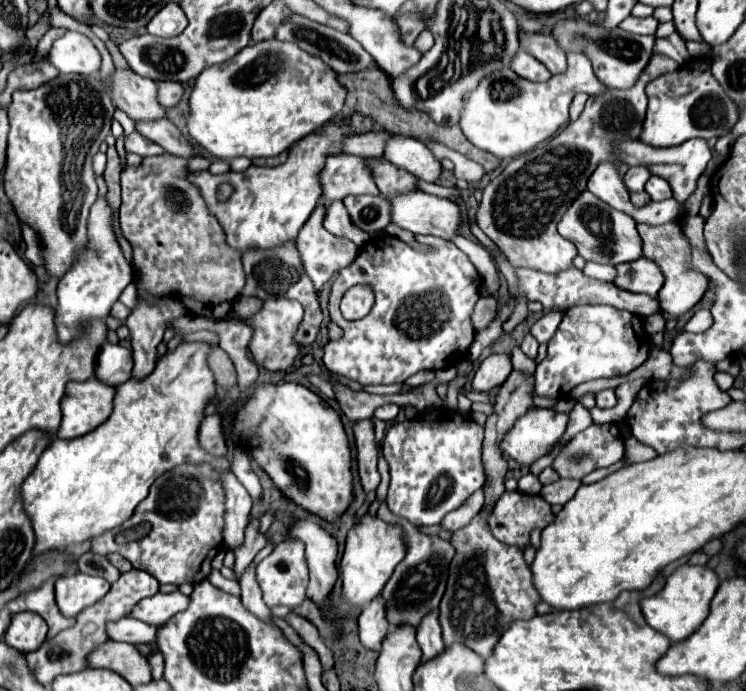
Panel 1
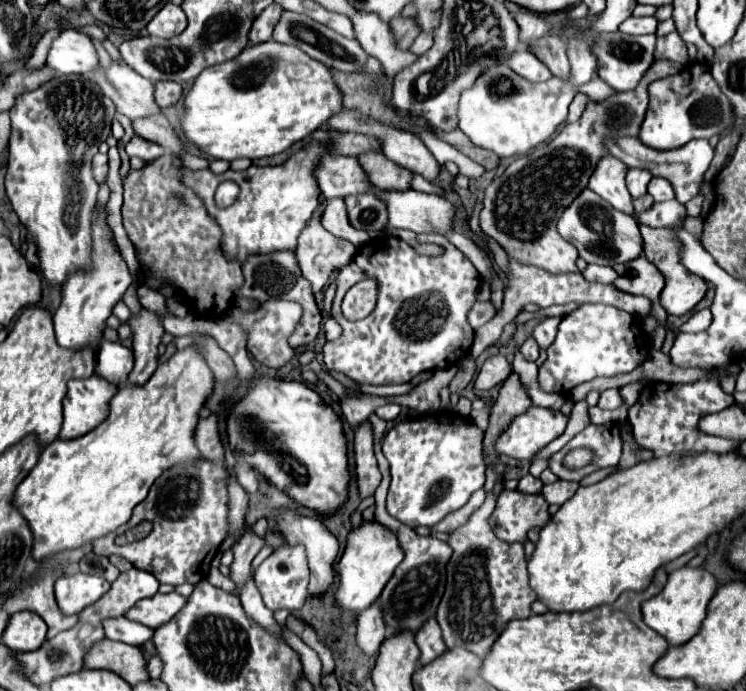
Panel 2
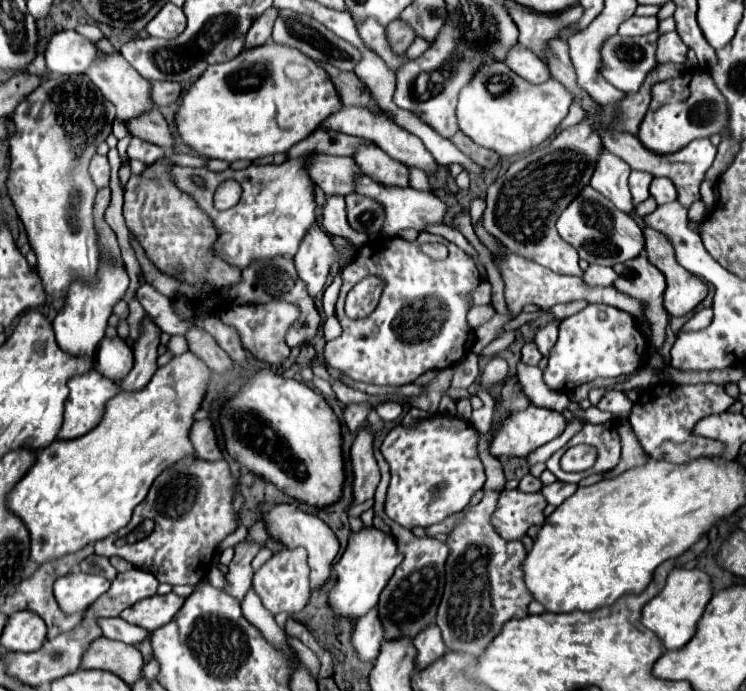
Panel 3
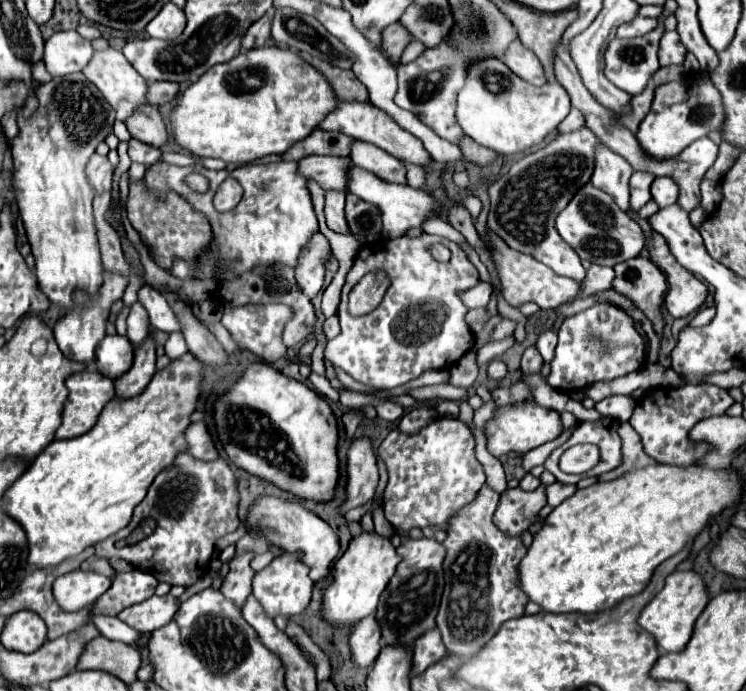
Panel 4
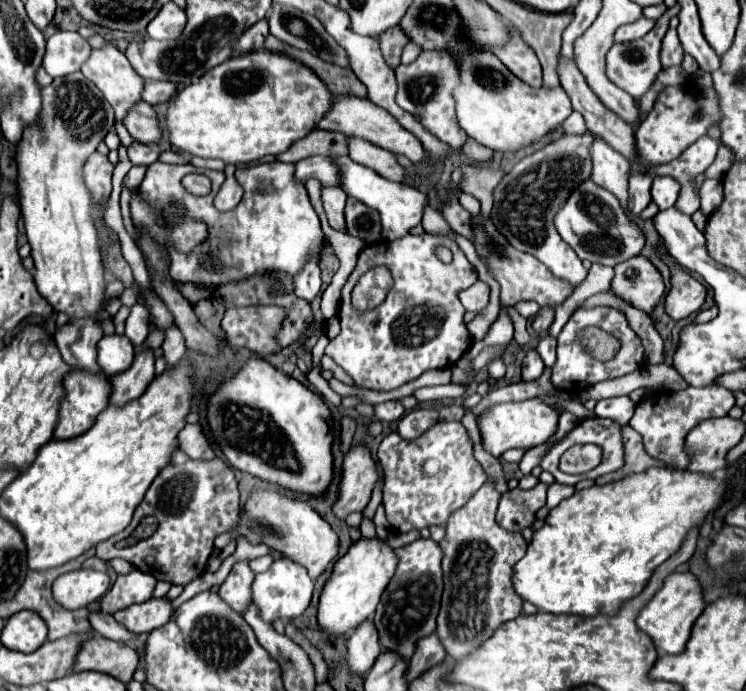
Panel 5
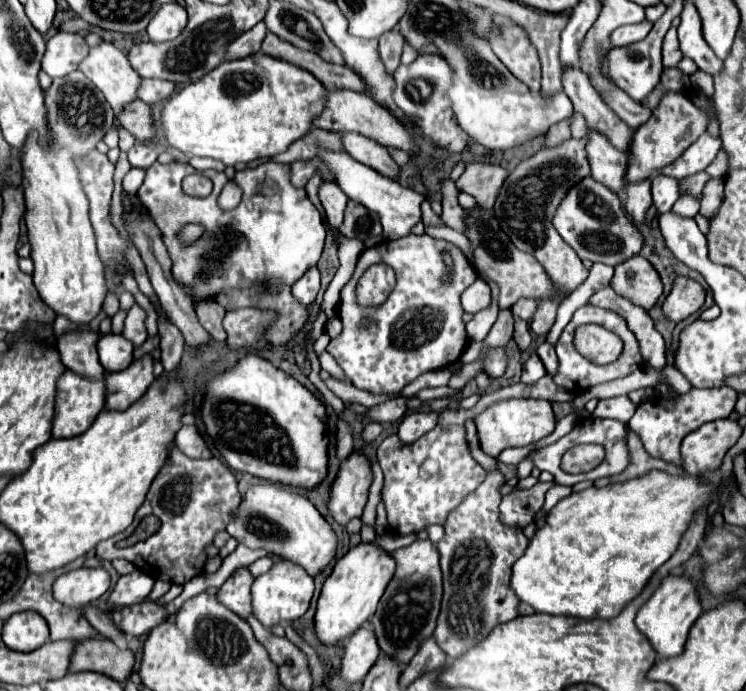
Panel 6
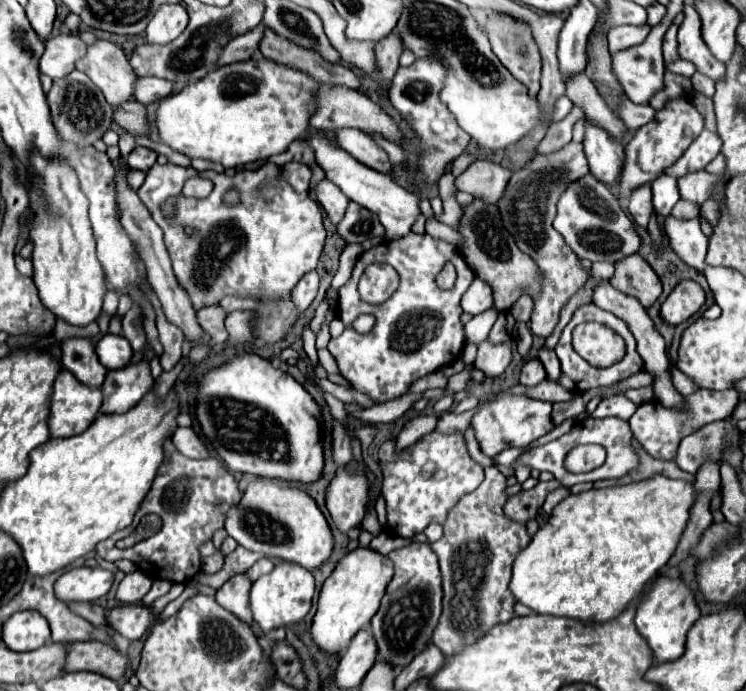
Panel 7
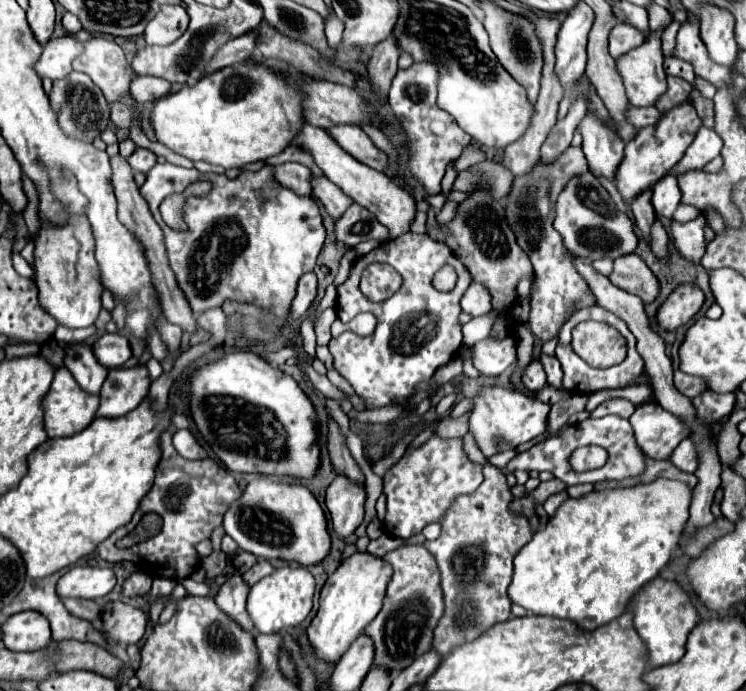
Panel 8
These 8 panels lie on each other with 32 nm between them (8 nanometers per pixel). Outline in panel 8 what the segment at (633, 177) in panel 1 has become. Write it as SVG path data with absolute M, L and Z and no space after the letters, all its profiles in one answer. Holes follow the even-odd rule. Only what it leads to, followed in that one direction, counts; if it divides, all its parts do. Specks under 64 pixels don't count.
M644 192L644 196L636 196L636 200L630 200L630 212L634 214L634 222L642 230L646 240L650 240L650 224L654 222L654 208L650 198L652 192Z

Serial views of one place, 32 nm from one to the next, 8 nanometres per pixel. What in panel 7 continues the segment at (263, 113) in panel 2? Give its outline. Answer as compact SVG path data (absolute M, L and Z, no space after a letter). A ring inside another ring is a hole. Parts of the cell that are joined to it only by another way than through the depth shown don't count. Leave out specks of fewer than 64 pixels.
M252 58L252 60L244 60L244 64L228 64L224 68L216 68L210 74L206 74L202 80L184 86L182 92L170 94L168 98L164 98L160 102L160 108L158 108L156 126L158 126L160 138L164 140L164 144L172 146L178 152L184 152L188 158L208 158L208 160L214 160L214 162L224 164L224 168L236 168L238 164L248 164L248 162L254 162L254 160L266 160L266 158L270 158L274 154L280 154L294 140L298 140L300 136L304 136L306 130L308 130L308 126L310 126L308 124L308 116L312 116L312 92L316 92L318 86L320 84L316 80L312 80L306 72L300 72L296 68L290 68L290 66L284 66L284 64L278 64L278 62L272 62L268 58Z

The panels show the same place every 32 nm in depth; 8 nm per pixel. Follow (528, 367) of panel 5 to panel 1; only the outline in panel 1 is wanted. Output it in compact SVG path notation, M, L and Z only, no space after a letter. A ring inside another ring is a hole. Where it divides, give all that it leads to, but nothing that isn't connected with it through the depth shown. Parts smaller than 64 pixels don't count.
M526 334L526 336L524 336L524 340L522 340L520 348L522 348L522 350L524 350L524 354L528 354L532 360L534 360L534 358L536 358L536 354L538 354L538 342L536 342L536 338L534 338L532 334Z

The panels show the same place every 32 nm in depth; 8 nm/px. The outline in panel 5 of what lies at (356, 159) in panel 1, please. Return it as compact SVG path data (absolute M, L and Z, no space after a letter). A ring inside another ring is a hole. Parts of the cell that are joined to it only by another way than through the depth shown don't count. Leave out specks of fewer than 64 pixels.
M312 156L300 160L296 164L296 178L302 182L306 182L308 178L318 178L324 188L340 186L340 176L336 176L336 164L332 164L328 156Z

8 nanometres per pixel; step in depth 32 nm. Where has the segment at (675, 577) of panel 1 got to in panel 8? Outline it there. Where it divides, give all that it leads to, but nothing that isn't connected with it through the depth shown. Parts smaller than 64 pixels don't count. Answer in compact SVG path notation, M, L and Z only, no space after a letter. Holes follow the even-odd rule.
M654 578L646 584L634 598L632 598L632 612L634 612L634 626L644 644L648 646L648 662L650 666L664 666L674 664L684 656L684 644L688 632L698 624L700 616L696 606L692 606L690 594L674 580Z

